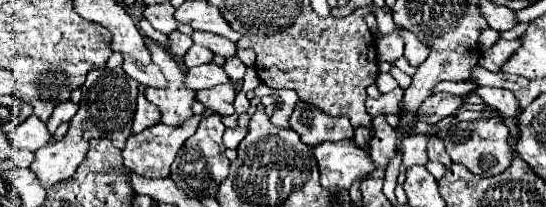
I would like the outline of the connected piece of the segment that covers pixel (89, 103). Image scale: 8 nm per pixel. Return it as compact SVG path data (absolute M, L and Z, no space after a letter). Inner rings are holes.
M103 68L103 70L91 70L87 74L85 84L81 86L81 102L77 114L69 122L69 132L63 140L49 144L47 148L39 148L35 152L35 160L31 164L31 170L37 174L37 178L43 182L45 188L51 188L59 180L71 178L77 166L83 162L89 140L91 138L103 138L107 136L113 140L117 148L123 148L125 138L131 134L131 124L135 116L135 100L137 100L137 80L127 76L123 68Z

